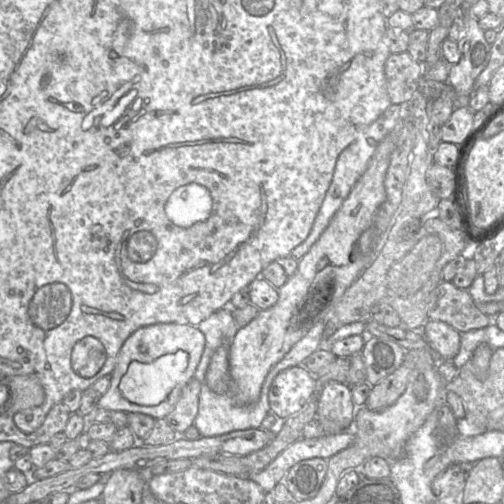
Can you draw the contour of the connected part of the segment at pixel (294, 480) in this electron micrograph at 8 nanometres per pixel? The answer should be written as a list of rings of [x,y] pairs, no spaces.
[[[323,458],[300,461],[288,470],[283,483],[296,499],[312,499],[321,487],[327,468],[327,460]]]

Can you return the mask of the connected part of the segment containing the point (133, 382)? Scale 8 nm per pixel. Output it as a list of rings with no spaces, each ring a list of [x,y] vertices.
[[[157,323],[137,329],[119,351],[111,383],[100,397],[98,408],[164,419],[175,408],[185,385],[194,378],[204,344],[205,337],[197,326]]]

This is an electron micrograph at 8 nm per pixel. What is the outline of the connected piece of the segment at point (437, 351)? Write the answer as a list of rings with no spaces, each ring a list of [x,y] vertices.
[[[426,320],[422,334],[427,346],[441,360],[452,360],[458,353],[461,333],[442,321]]]

